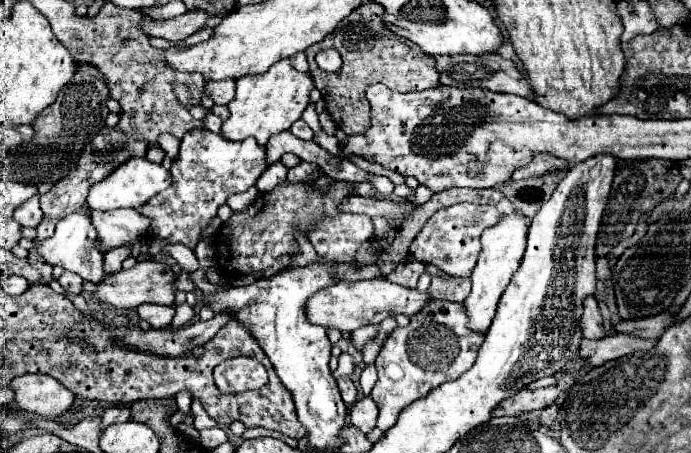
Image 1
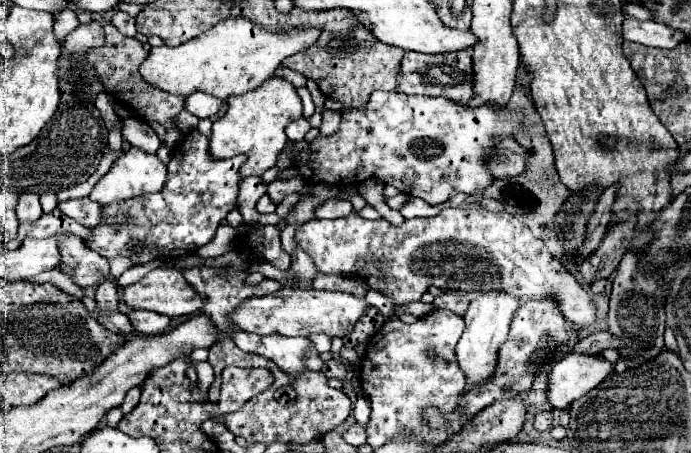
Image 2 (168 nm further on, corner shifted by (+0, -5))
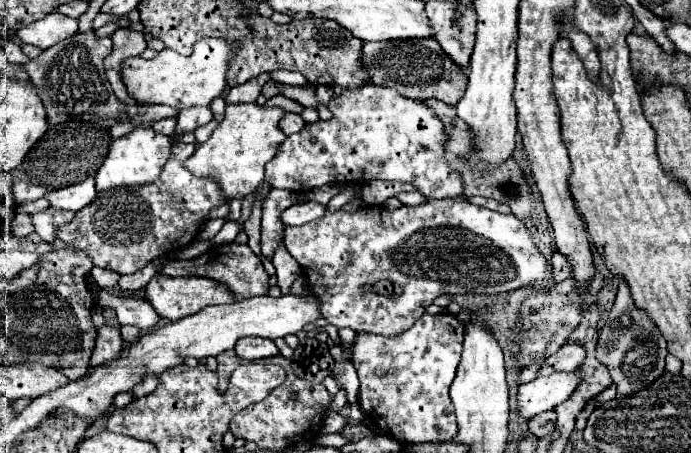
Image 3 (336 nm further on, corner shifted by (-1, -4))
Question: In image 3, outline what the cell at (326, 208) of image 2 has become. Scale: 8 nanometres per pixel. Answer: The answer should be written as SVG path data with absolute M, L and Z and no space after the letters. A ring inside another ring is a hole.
M307 201L307 203L291 205L289 209L285 209L285 213L281 215L281 221L285 225L303 225L303 223L309 223L309 221L315 221L315 219L323 217L327 211L329 211L327 205Z

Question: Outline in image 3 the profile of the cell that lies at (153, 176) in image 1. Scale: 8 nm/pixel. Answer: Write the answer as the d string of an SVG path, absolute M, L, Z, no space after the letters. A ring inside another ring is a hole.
M135 129L129 135L115 139L111 143L111 149L109 149L105 163L97 171L97 177L95 177L97 191L107 191L113 187L133 187L133 185L153 183L161 175L161 171L169 159L169 149L171 149L169 137L155 133L153 129Z

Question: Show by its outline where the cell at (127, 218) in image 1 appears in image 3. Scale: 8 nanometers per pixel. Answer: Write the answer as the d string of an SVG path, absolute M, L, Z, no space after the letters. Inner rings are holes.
M91 176L83 183L69 185L65 189L57 189L57 191L49 191L45 197L49 199L51 207L77 213L95 199L95 179Z

